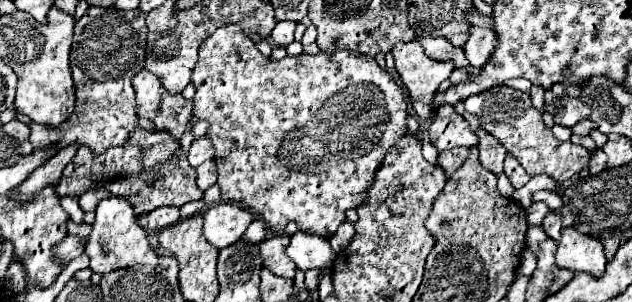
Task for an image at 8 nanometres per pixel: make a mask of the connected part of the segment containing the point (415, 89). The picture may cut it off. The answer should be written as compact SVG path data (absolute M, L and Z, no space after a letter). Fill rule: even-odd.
M417 41L397 43L391 53L395 57L395 67L409 91L415 113L423 121L431 119L433 95L437 87L449 79L455 65L451 65L451 61L435 61L427 57Z

